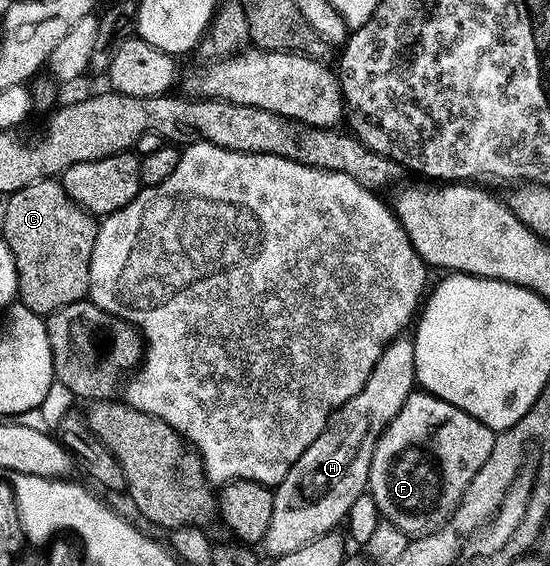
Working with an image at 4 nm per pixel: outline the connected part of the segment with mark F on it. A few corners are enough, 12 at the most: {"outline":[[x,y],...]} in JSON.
{"outline":[[425,392],[372,452],[368,497],[409,539],[445,526],[496,431]]}

